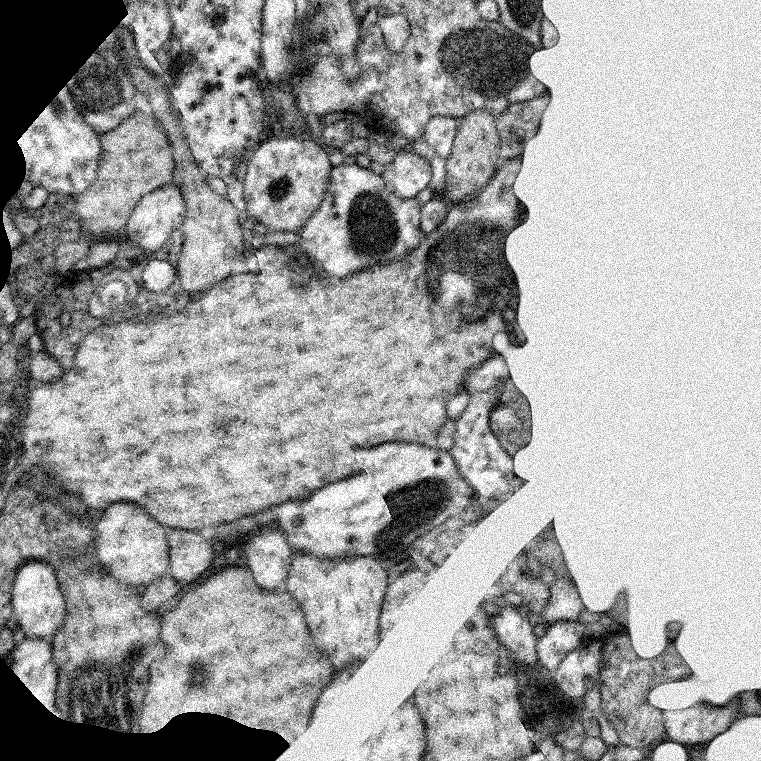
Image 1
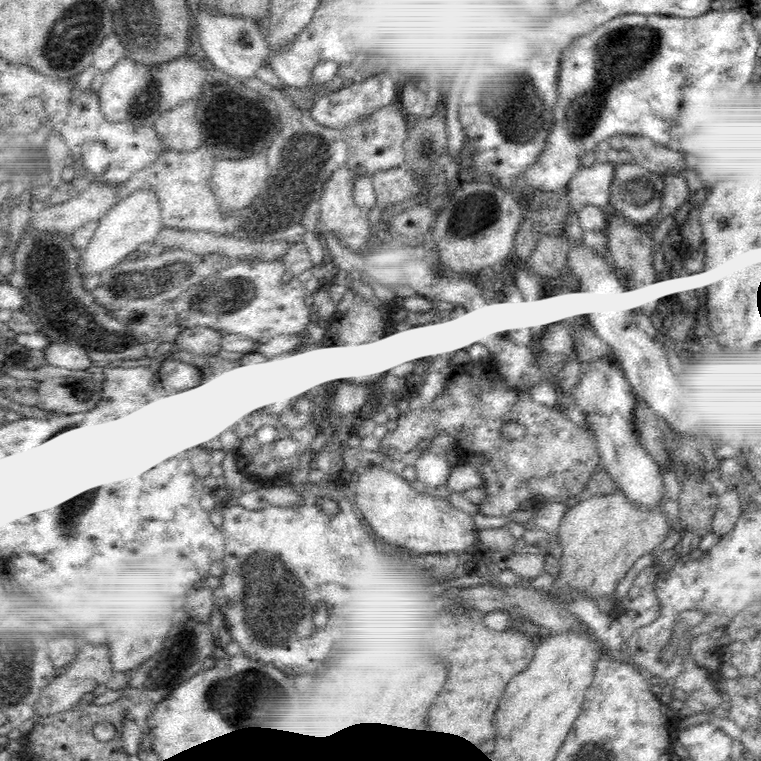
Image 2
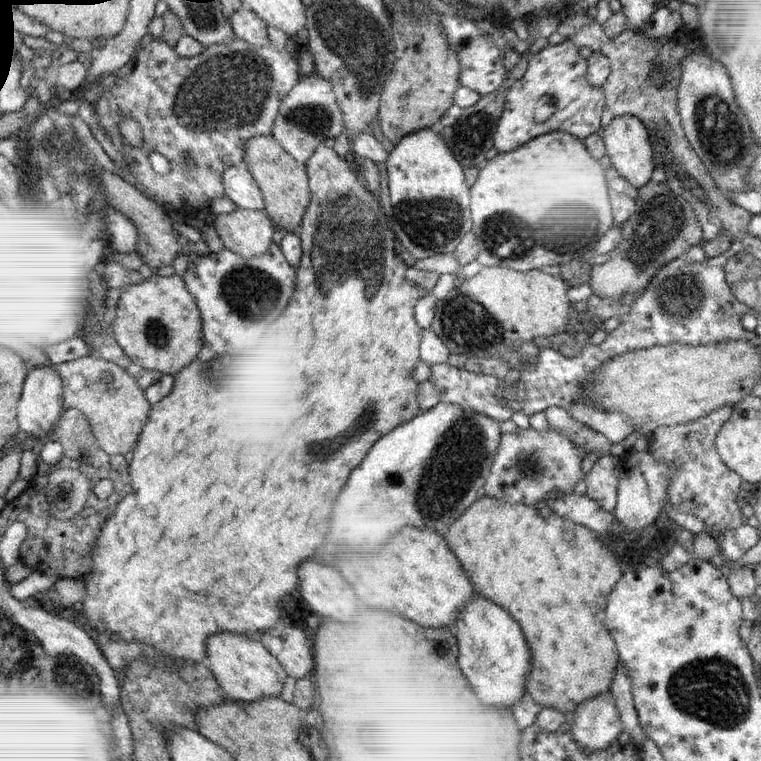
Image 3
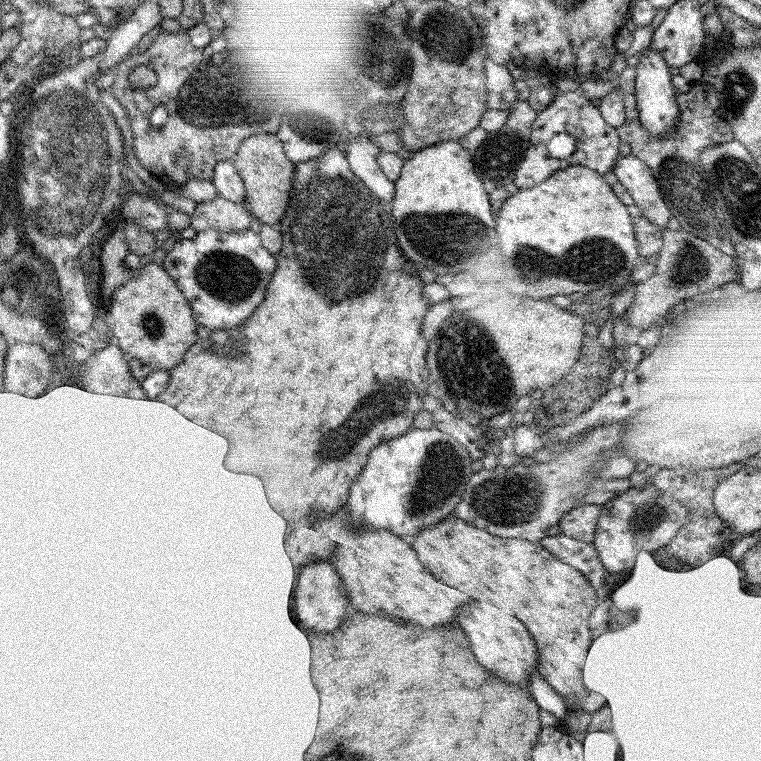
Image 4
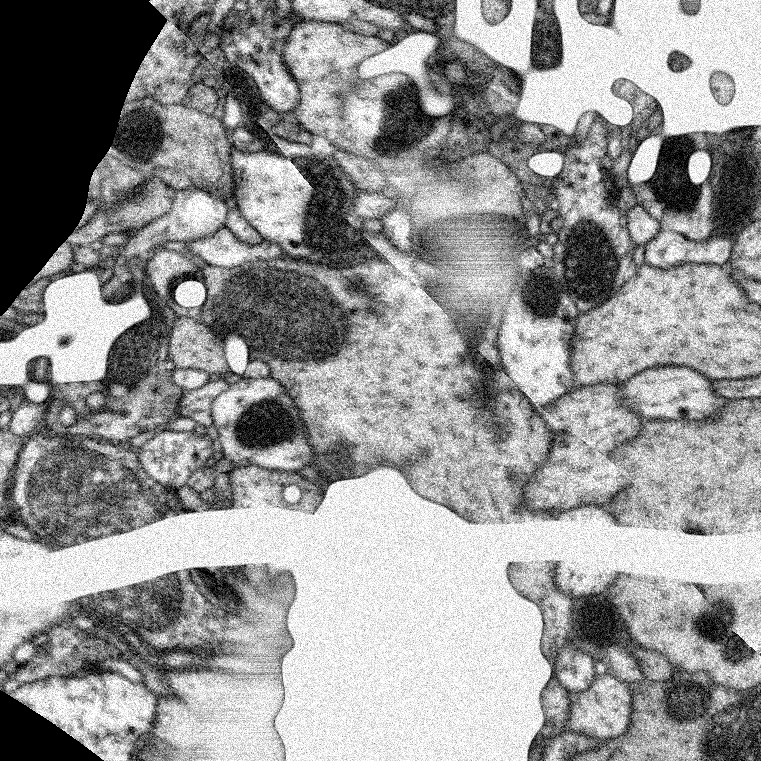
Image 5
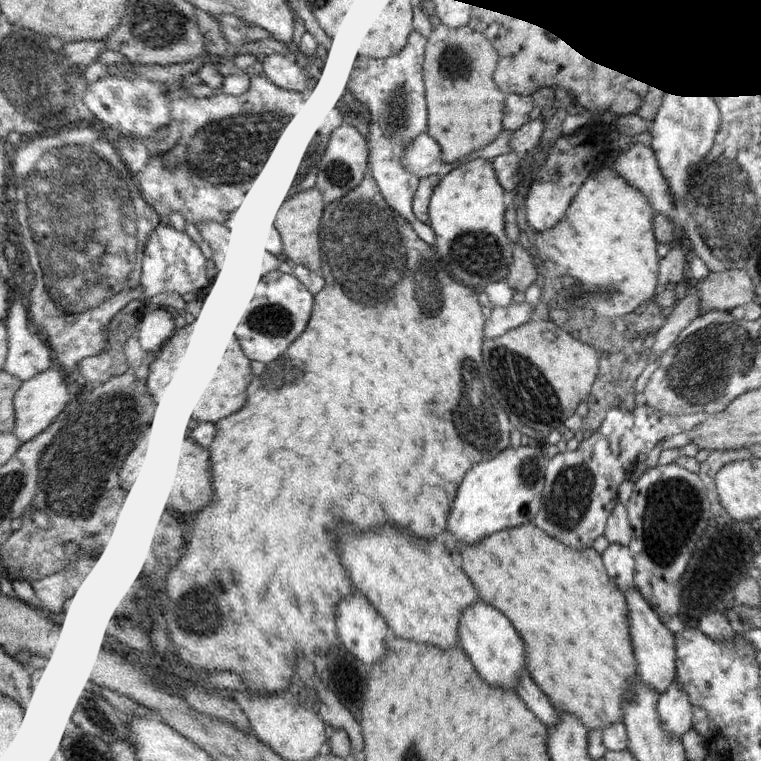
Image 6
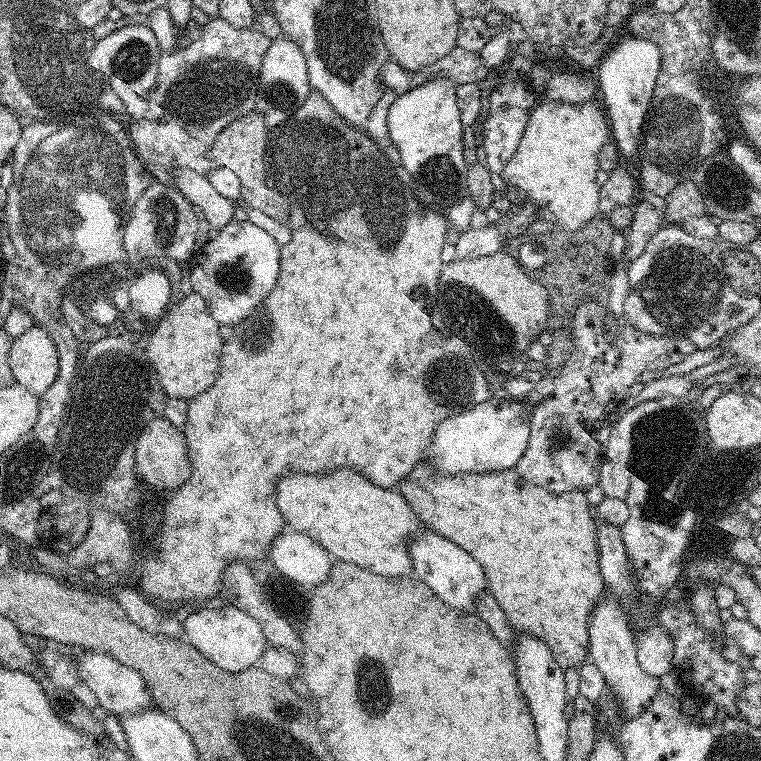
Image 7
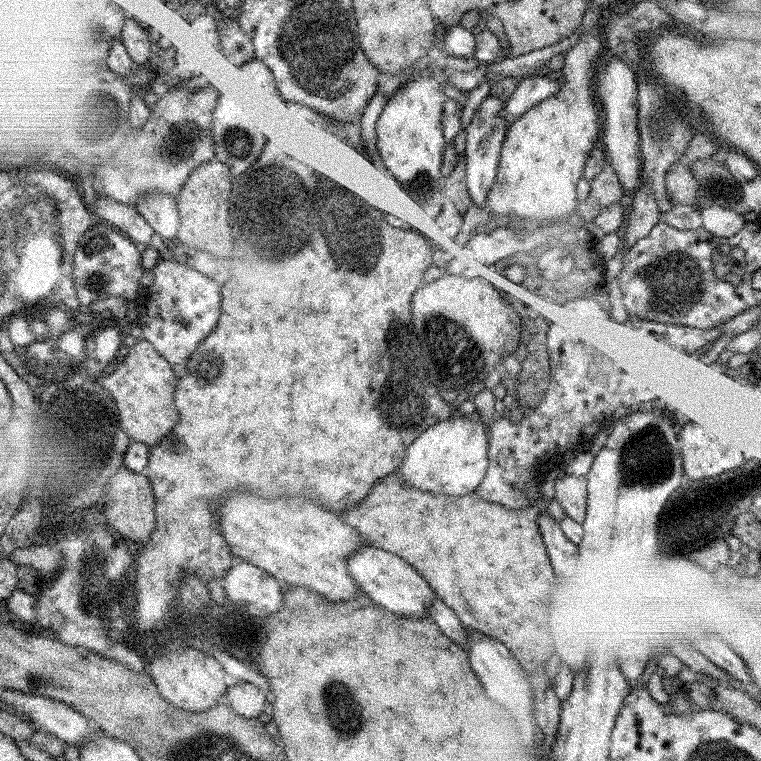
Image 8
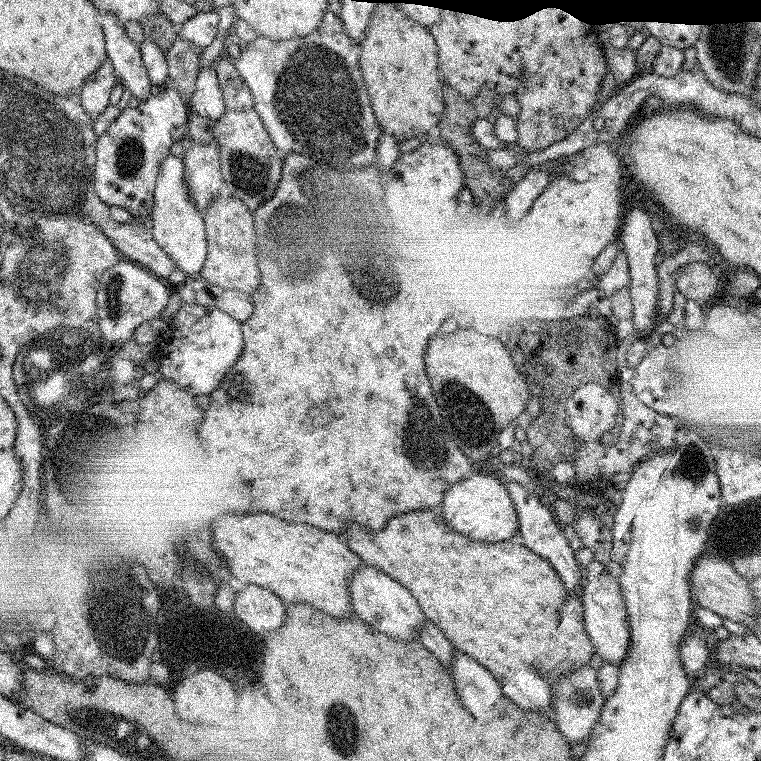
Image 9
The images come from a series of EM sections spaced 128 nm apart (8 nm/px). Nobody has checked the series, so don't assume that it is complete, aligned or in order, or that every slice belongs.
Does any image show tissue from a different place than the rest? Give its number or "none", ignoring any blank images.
2

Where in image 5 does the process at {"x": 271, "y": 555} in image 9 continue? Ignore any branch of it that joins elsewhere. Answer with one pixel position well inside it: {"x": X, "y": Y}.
{"x": 594, "y": 461}

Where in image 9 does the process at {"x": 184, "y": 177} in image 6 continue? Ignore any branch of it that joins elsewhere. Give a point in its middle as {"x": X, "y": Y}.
{"x": 202, "y": 166}

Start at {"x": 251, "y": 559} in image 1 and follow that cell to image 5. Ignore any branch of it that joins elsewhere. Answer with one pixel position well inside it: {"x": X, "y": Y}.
{"x": 589, "y": 571}

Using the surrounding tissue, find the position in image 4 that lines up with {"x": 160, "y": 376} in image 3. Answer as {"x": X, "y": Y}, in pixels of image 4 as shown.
{"x": 150, "y": 366}

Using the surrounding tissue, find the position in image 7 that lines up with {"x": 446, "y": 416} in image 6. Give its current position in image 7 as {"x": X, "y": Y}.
{"x": 409, "y": 377}

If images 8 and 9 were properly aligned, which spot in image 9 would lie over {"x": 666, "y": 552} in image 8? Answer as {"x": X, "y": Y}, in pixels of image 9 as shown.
{"x": 712, "y": 569}

